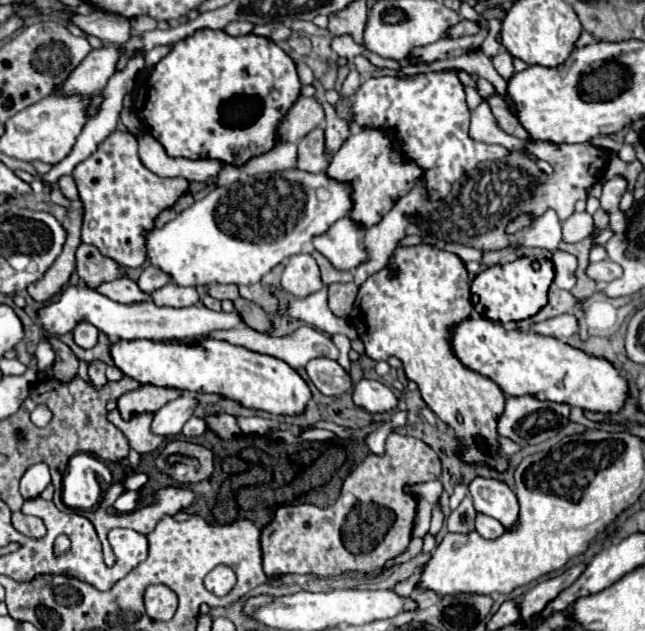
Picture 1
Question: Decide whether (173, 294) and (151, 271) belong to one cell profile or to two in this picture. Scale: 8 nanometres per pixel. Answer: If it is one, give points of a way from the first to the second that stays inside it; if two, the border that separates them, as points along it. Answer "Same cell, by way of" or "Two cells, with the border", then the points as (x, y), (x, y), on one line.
Two cells, with the border (151, 295), (153, 291), (157, 291), (157, 289), (161, 289), (161, 287), (164, 287), (165, 285), (168, 285), (170, 282), (172, 282)

